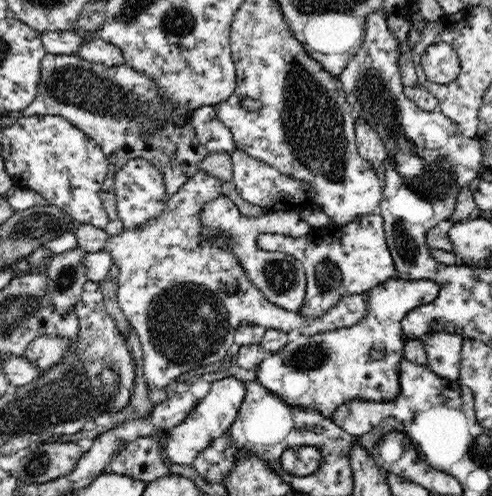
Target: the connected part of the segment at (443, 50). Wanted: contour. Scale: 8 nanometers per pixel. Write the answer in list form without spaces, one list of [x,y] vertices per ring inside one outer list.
[[[437,42],[430,45],[422,55],[421,65],[430,82],[448,84],[458,79],[461,60],[451,44]]]

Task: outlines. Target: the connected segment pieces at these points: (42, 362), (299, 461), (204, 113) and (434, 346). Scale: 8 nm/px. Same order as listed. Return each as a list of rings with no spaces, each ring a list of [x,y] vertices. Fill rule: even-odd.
[[[40,336],[28,344],[23,357],[30,359],[38,366],[38,369],[46,371],[53,365],[60,363],[72,346],[71,338]]]
[[[293,446],[286,448],[280,456],[280,465],[284,471],[305,477],[319,469],[323,456],[315,446]]]
[[[204,105],[190,113],[197,140],[210,152],[235,151],[235,144],[230,129],[217,117],[212,105]]]
[[[430,331],[424,334],[422,347],[426,351],[427,367],[440,378],[458,381],[461,347],[465,340],[460,334]]]

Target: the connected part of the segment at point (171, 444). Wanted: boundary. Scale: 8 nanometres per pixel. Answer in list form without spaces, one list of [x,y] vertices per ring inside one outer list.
[[[230,375],[211,382],[208,394],[196,403],[194,412],[190,412],[190,416],[178,427],[172,427],[169,432],[165,432],[165,450],[171,462],[192,465],[200,451],[210,446],[215,438],[220,438],[235,422],[245,394],[246,387],[243,382]]]

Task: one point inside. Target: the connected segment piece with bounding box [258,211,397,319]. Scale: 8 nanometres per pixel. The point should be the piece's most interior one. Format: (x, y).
(339, 261)

